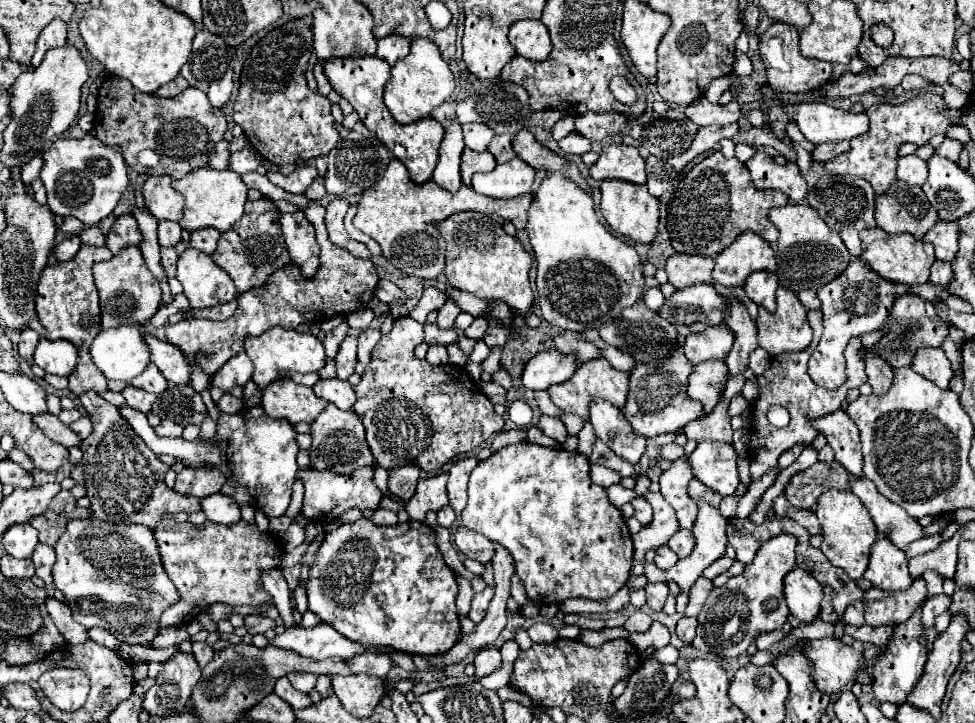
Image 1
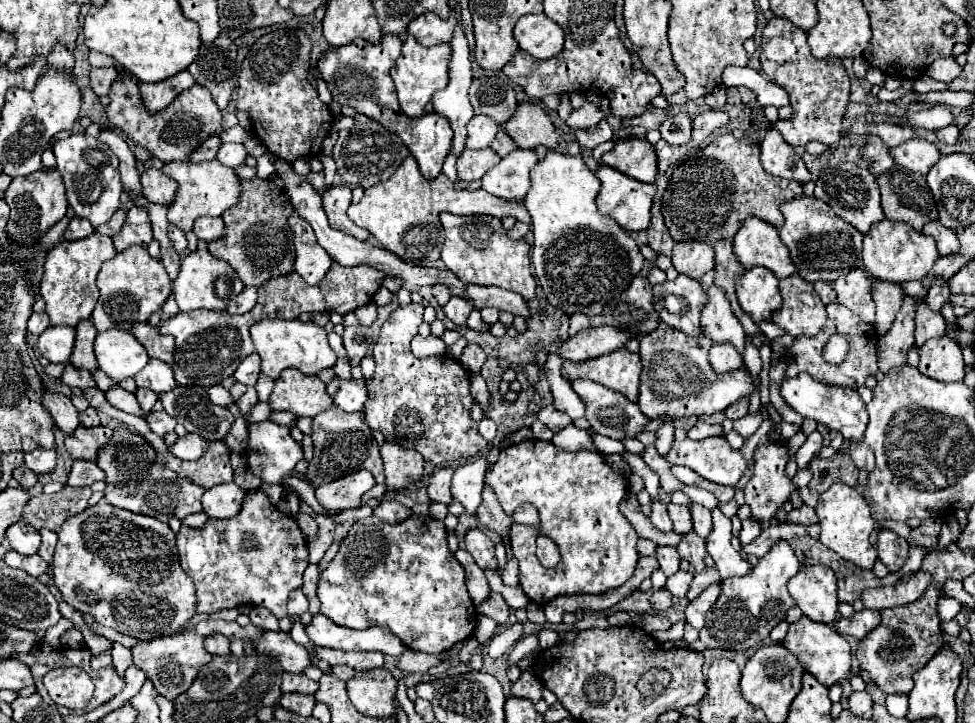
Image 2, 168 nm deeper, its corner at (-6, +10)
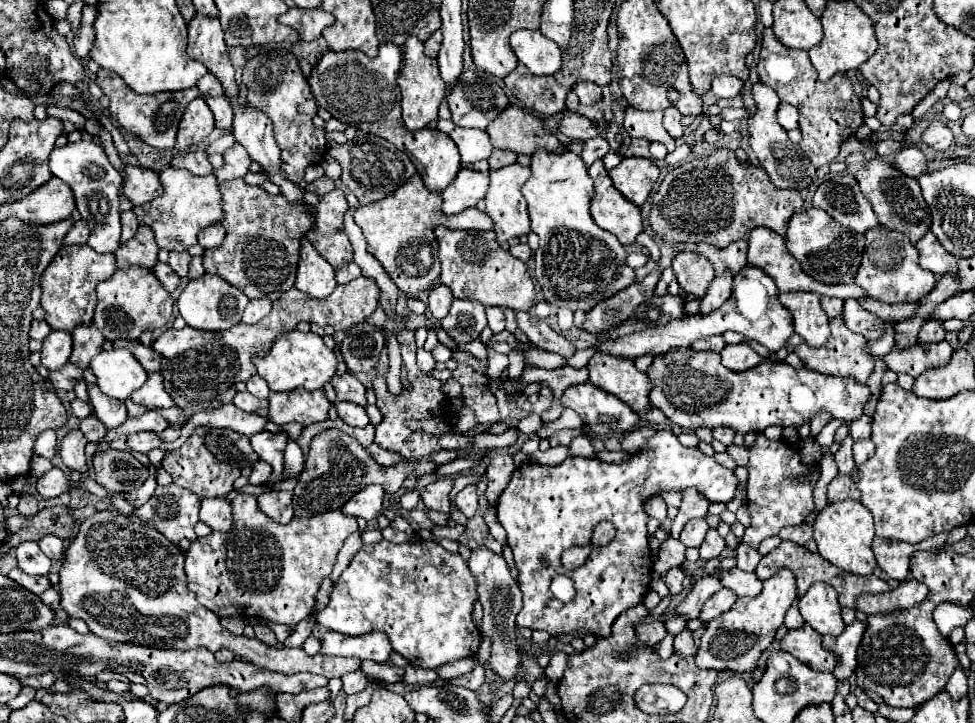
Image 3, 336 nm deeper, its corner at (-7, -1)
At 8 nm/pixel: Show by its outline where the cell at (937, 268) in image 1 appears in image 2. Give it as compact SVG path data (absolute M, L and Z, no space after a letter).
M934 280L930 290L928 290L928 296L926 296L926 304L930 306L930 310L934 310L936 314L940 314L942 306L950 302L950 290L948 290L948 284L944 280Z

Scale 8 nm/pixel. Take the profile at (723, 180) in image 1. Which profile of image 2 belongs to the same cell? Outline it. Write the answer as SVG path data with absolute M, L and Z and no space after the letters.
M724 134L672 172L668 188L662 194L662 216L674 240L716 242L722 238L734 238L748 216L756 216L782 228L784 218L780 204L798 196L802 196L800 182L764 172L758 144L748 138L738 140L732 134Z

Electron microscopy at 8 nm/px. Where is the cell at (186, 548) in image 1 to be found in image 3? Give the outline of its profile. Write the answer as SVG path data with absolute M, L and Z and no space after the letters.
M239 493L231 505L237 509L233 527L227 533L213 531L207 537L199 537L185 551L185 573L189 589L197 595L197 601L211 609L217 617L245 615L283 625L297 625L303 617L313 613L319 583L331 573L343 541L359 529L355 517L347 517L339 511L327 511L313 517L293 517L287 525L281 525L259 509L255 495Z

